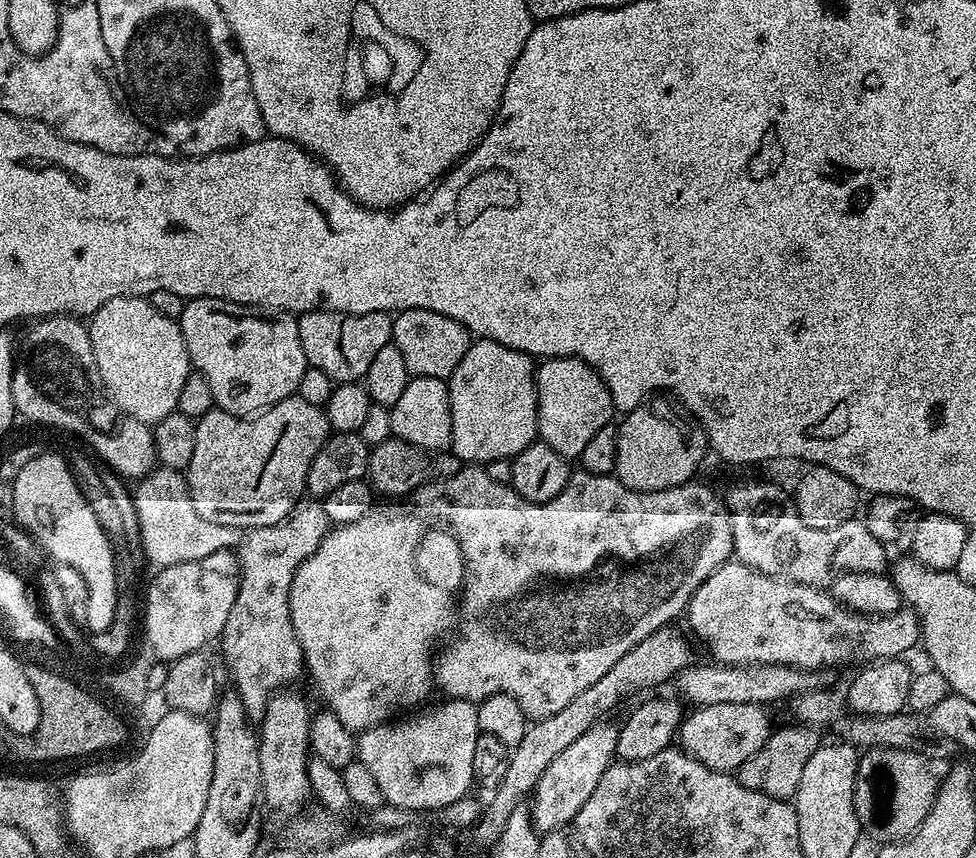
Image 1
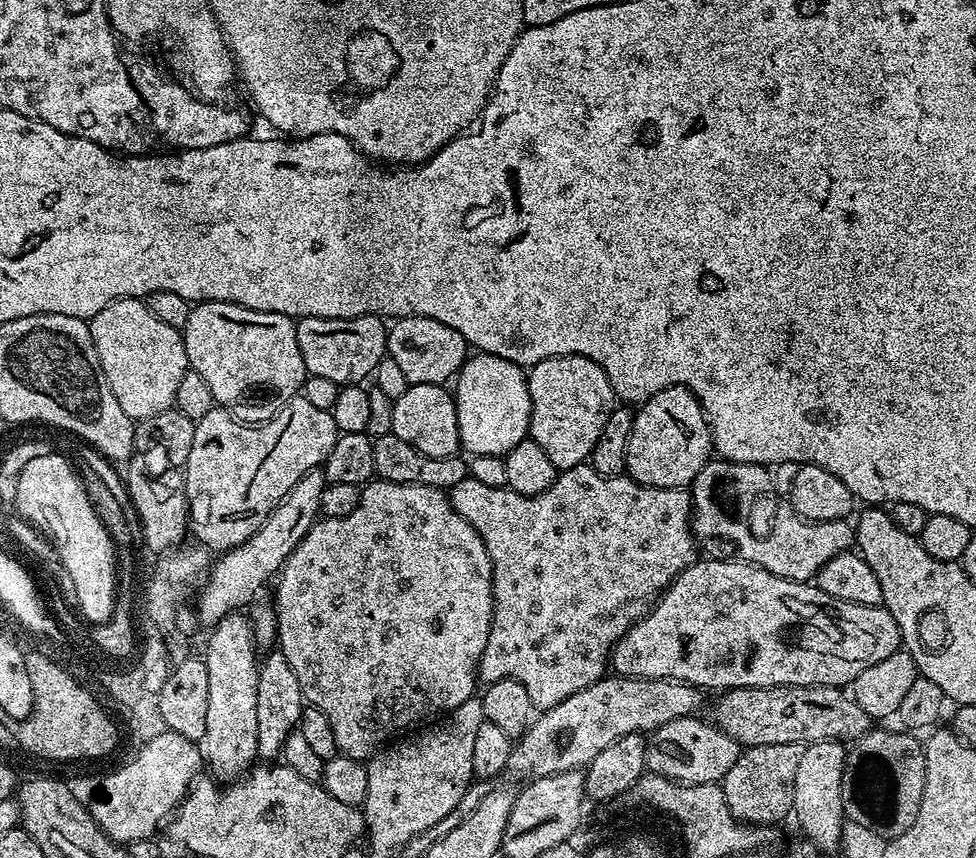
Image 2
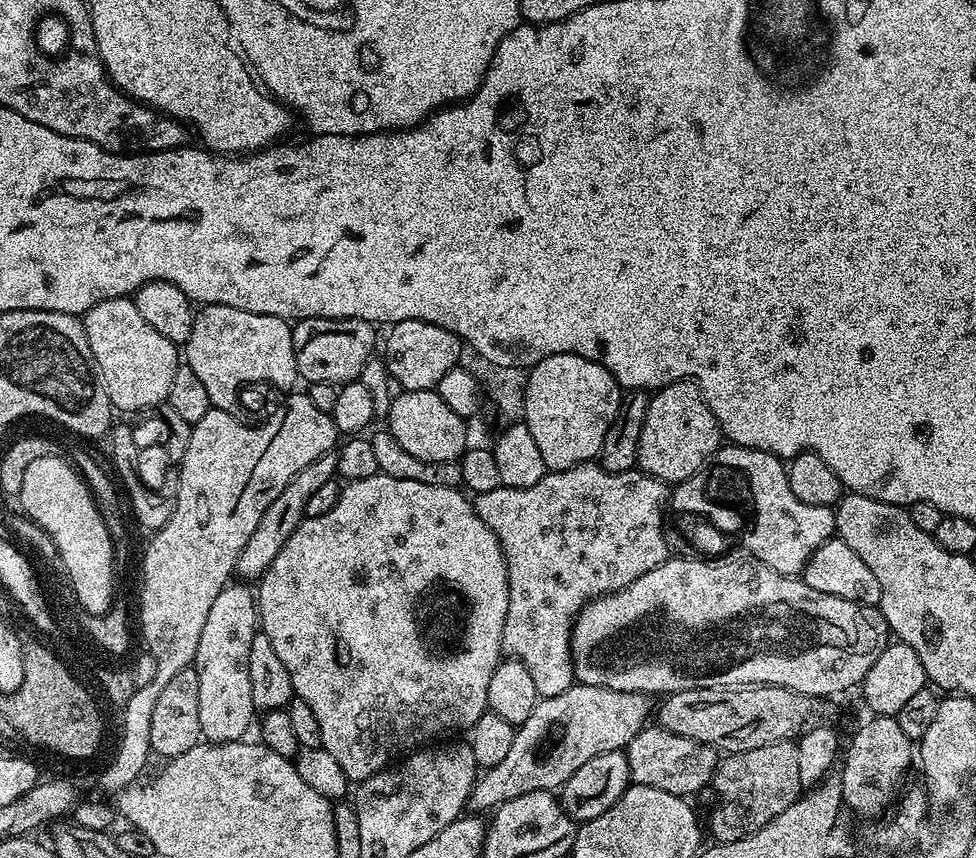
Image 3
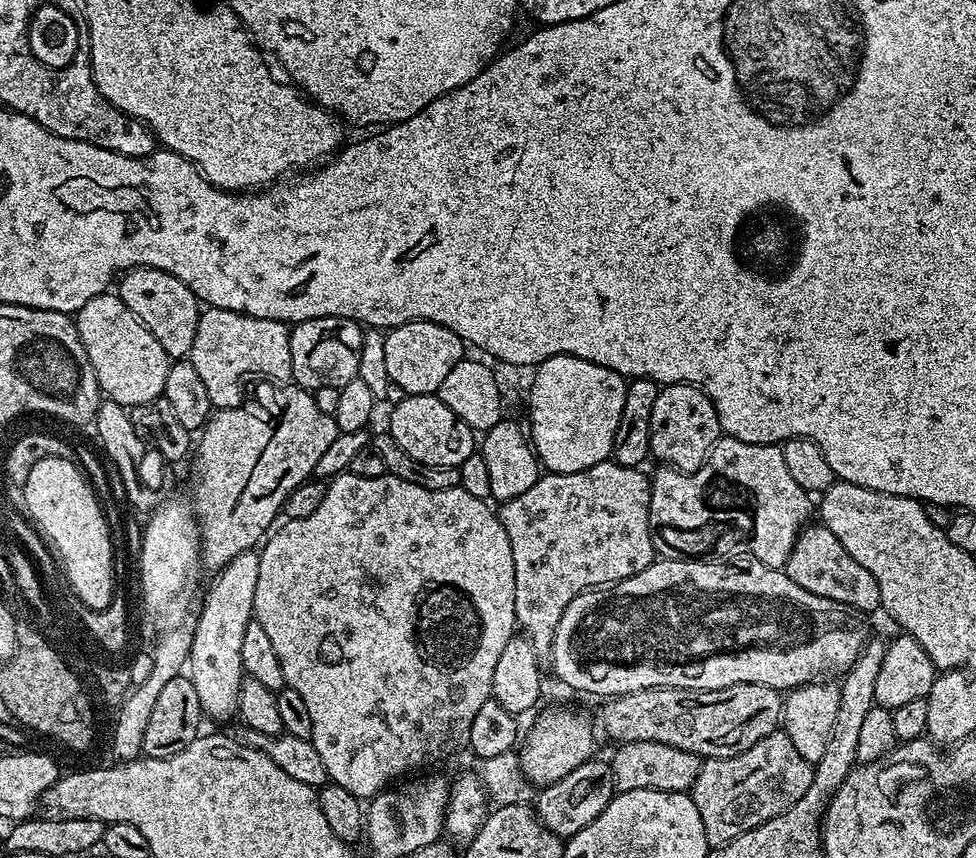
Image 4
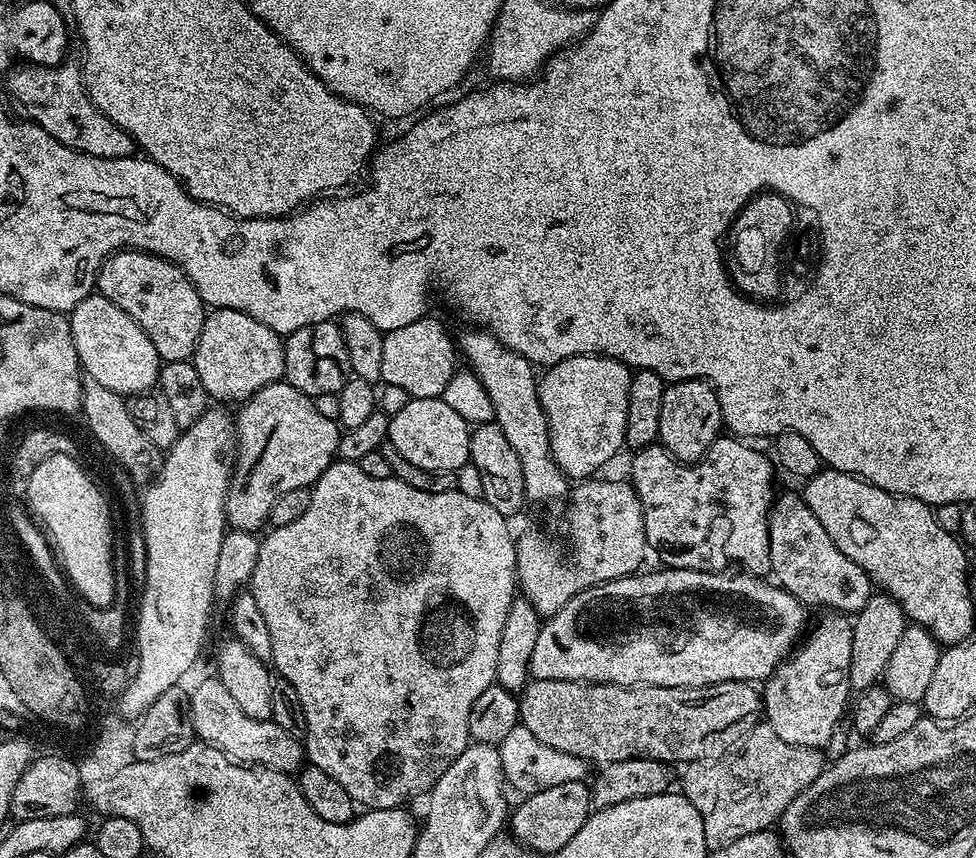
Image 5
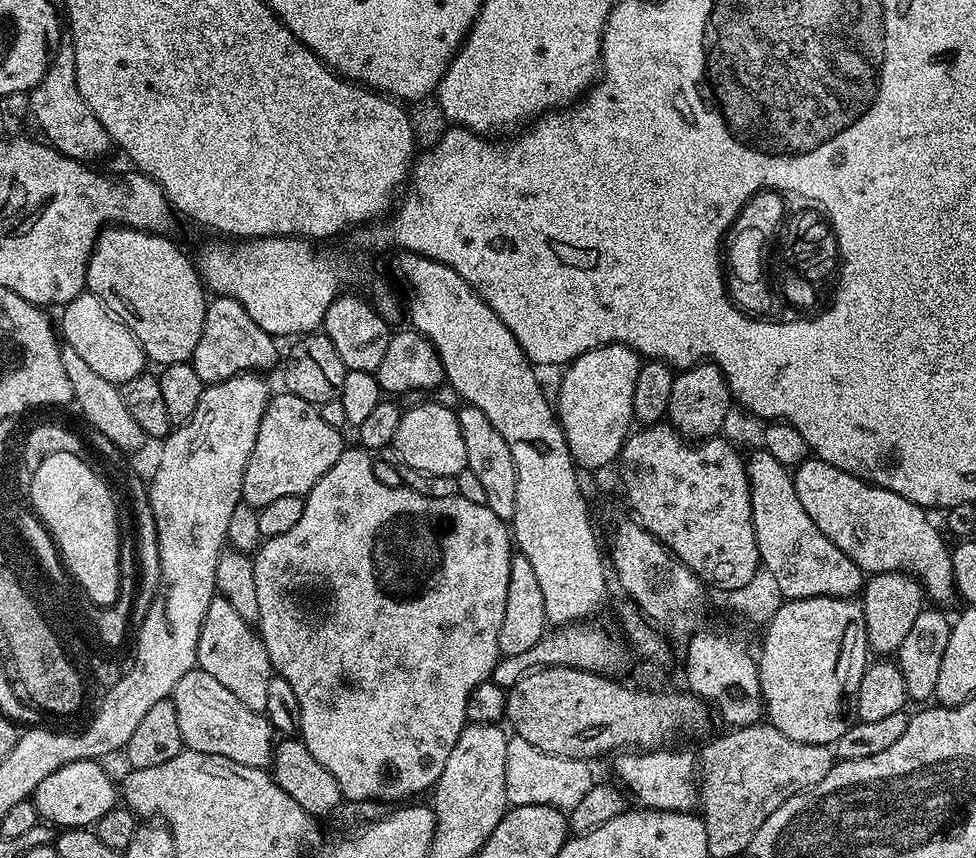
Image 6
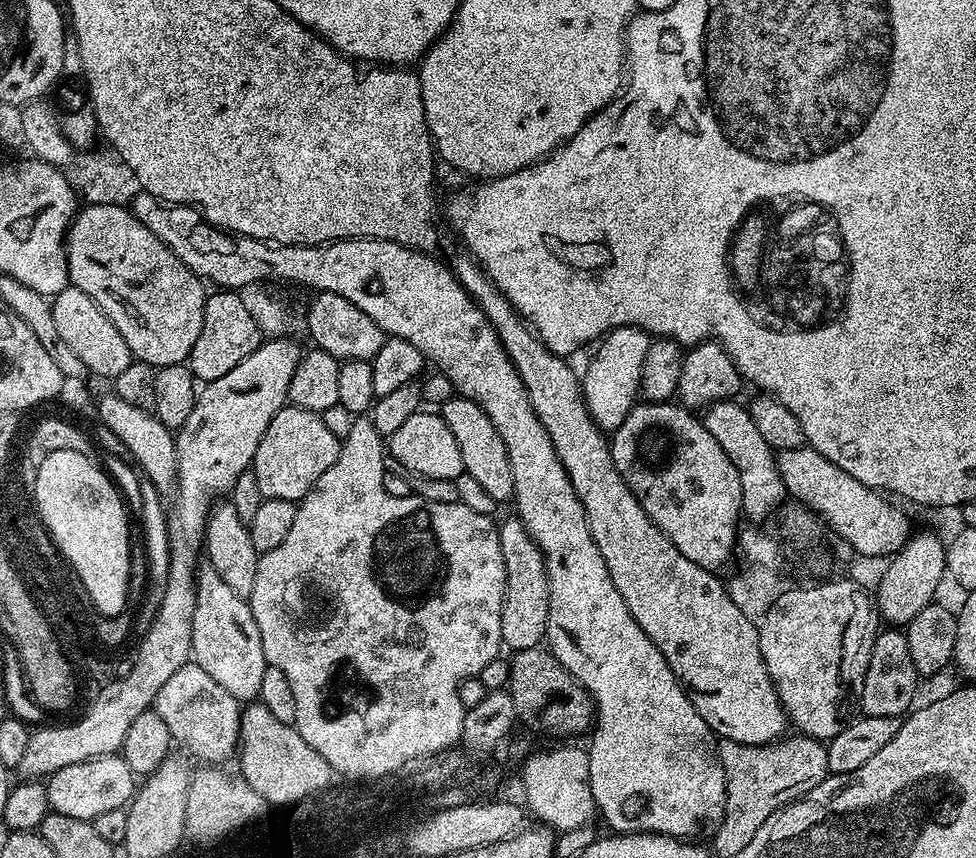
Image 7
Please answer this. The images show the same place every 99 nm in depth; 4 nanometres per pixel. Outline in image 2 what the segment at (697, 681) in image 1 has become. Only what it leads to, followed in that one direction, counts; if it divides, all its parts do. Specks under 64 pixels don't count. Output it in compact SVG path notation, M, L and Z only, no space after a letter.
M605 675L578 690L578 694L570 694L558 706L543 709L533 719L527 734L515 741L507 771L529 781L583 769L606 746L626 734L651 734L666 726L666 722L674 722L674 718L699 713L704 696L701 689L683 680L638 680L634 676Z

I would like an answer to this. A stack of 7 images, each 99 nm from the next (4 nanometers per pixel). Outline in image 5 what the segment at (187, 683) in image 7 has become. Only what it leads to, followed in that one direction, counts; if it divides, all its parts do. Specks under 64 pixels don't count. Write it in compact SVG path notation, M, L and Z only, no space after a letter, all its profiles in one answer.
M215 678L204 680L188 697L188 713L197 741L214 746L223 756L237 764L269 768L289 774L299 773L306 763L306 748L294 734L286 734L272 720L246 718L245 712L230 698L226 686Z

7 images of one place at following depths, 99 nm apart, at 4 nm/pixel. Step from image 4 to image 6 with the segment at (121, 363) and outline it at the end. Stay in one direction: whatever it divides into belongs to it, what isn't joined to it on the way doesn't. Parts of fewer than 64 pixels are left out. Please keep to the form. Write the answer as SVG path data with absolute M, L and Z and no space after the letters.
M81 292L71 302L63 305L61 312L64 313L60 316L60 324L58 320L58 332L63 343L74 346L75 352L101 378L106 378L106 382L114 382L119 386L145 372L146 357L138 338L134 338L132 331L92 292Z

